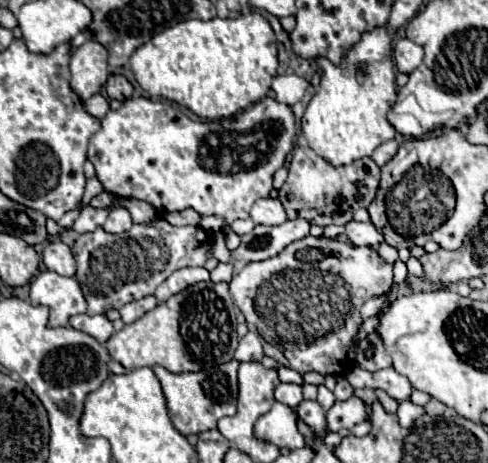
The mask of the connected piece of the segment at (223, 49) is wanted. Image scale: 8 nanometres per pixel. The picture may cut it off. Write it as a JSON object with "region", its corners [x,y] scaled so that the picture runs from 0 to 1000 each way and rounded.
{"region":[[[527,24],[494,28],[482,41],[387,41],[363,50],[318,76],[305,93],[289,97],[268,123],[268,153],[281,179],[314,214],[346,214],[383,231],[412,257],[457,257],[473,253],[486,240],[510,231],[514,222],[539,214],[555,188],[555,175],[568,158],[568,84],[543,37]]]}

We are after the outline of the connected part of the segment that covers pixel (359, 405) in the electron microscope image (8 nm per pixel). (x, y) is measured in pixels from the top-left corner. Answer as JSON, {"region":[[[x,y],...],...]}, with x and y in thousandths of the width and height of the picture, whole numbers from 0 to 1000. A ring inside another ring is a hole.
{"region":[[[719,857],[711,866],[686,866],[670,888],[670,927],[723,927],[732,914],[748,905],[748,875],[736,857]]]}

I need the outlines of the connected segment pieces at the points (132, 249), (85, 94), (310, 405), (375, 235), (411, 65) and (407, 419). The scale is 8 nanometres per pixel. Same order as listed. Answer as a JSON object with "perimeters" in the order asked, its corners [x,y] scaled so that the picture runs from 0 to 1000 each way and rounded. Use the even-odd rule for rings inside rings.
{"perimeters":[[[[334,469],[309,482],[318,490],[318,546],[297,546],[293,533],[264,508],[227,508],[207,490],[191,503],[170,503],[154,529],[150,546],[158,559],[158,594],[170,637],[178,646],[178,676],[215,676],[219,667],[244,667],[256,654],[314,637],[322,616],[334,611],[355,585],[371,577],[420,572],[436,555],[436,503],[416,490],[350,490]]],[[[199,89],[170,93],[145,123],[145,192],[174,218],[219,175],[219,106]]],[[[641,862],[617,866],[609,892],[645,935],[662,935],[662,927],[666,927],[666,883],[650,866],[641,866]]],[[[719,477],[711,482],[711,512],[719,516],[723,529],[752,529],[773,538],[777,525],[785,521],[785,503],[773,499],[773,490],[752,477],[752,482],[736,482],[736,477]]],[[[818,84],[809,93],[809,114],[805,114],[805,127],[809,127],[809,140],[814,140],[814,153],[822,158],[842,158],[850,145],[859,145],[863,127],[867,127],[867,106],[838,89],[838,84]]],[[[838,862],[822,866],[822,870],[818,870],[818,883],[814,883],[814,901],[818,901],[818,914],[822,914],[826,922],[842,922],[842,918],[850,914],[850,905],[855,905],[859,896],[867,896],[867,892],[871,892],[867,879],[842,870]]]]}

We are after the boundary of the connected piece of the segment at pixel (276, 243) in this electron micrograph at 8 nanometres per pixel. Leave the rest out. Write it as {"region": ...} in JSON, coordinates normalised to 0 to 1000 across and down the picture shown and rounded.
{"region":[[[625,473],[584,477],[580,486],[564,486],[564,490],[523,486],[514,503],[494,512],[494,529],[473,546],[473,555],[498,568],[564,555],[592,525],[629,512],[633,495],[637,495],[637,482]]]}

